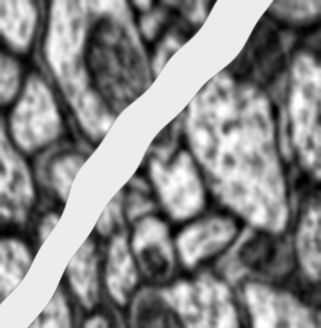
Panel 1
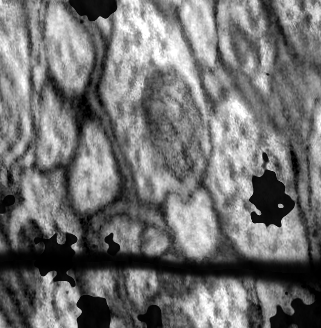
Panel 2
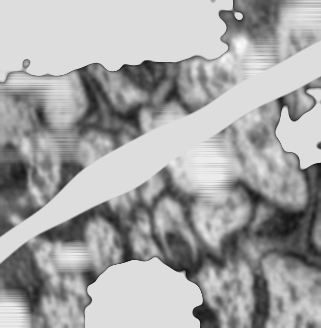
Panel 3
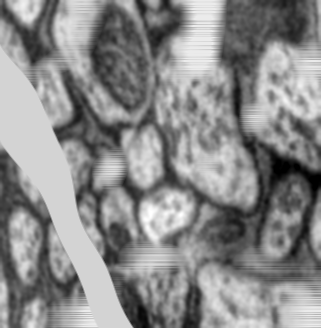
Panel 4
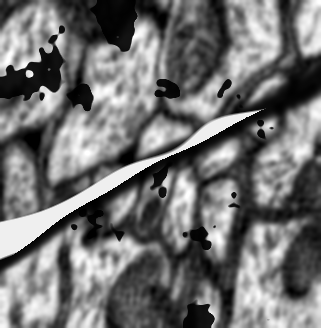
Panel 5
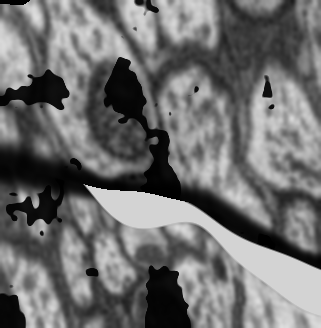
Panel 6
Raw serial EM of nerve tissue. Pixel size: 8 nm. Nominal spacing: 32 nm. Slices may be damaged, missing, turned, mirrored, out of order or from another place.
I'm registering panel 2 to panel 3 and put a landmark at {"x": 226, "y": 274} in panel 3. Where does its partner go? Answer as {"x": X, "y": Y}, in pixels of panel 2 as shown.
{"x": 219, "y": 297}

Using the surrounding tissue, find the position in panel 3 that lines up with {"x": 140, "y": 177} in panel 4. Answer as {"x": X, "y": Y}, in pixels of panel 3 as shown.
{"x": 186, "y": 181}

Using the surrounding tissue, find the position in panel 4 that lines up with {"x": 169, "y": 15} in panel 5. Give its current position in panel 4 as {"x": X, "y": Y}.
{"x": 147, "y": 34}

